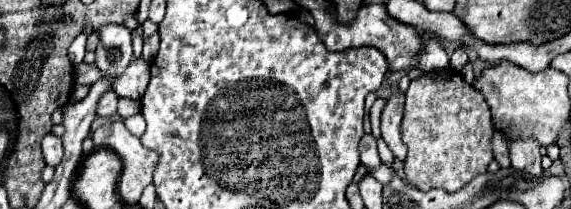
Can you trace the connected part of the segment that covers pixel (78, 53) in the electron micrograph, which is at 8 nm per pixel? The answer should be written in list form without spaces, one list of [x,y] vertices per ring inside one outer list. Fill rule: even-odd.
[[[81,33],[81,35],[71,43],[71,47],[69,47],[69,59],[71,59],[73,65],[83,63],[83,57],[85,57],[85,39],[87,39],[87,35]]]

